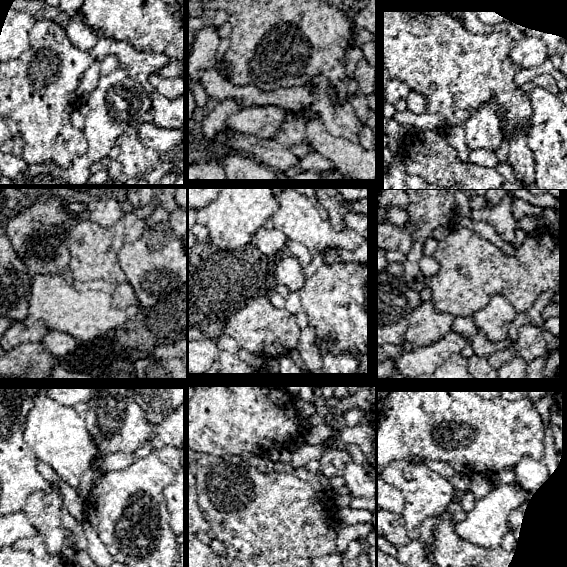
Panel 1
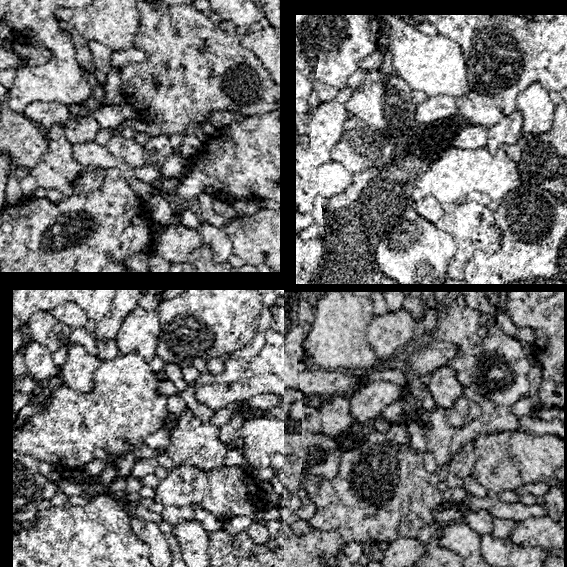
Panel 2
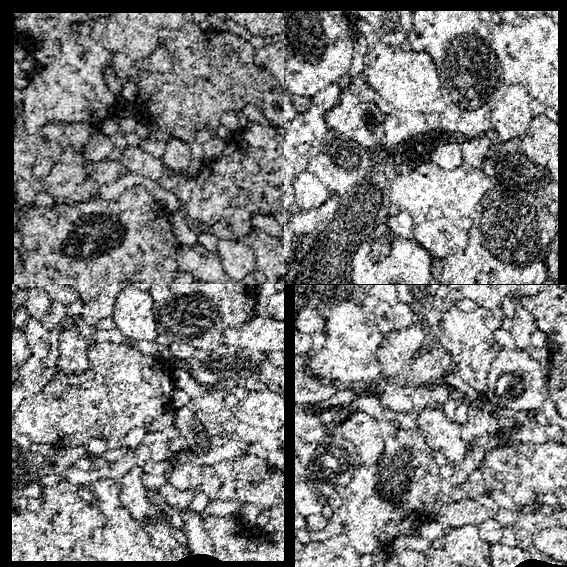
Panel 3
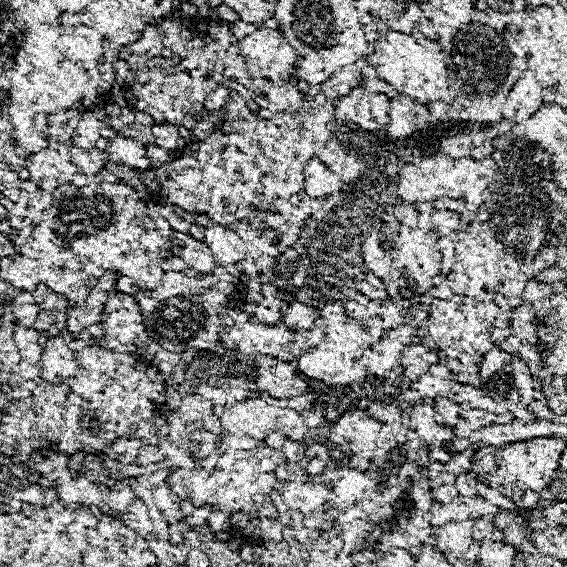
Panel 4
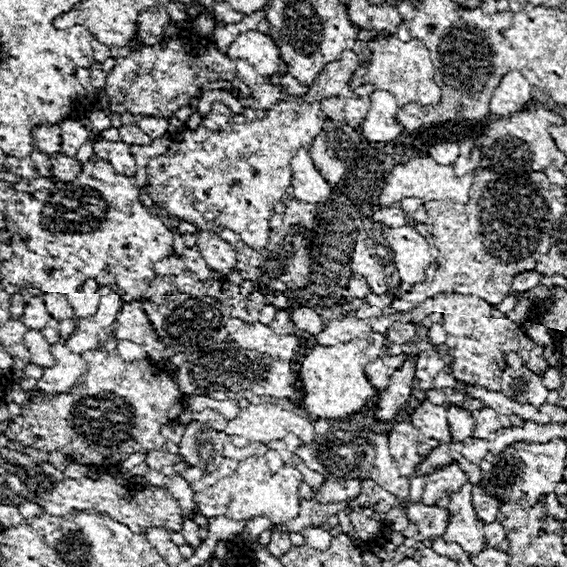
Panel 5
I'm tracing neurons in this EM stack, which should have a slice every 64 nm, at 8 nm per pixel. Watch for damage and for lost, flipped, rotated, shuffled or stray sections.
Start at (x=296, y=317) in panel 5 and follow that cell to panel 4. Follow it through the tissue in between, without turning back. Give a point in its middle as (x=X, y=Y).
(x=298, y=317)

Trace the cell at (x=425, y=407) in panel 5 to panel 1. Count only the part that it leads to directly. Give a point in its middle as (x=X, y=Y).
(x=204, y=45)

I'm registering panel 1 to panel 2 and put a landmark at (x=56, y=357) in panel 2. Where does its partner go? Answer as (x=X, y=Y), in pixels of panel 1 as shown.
(x=515, y=338)

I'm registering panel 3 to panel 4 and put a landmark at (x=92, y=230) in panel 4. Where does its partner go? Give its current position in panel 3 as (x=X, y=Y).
(x=105, y=243)

